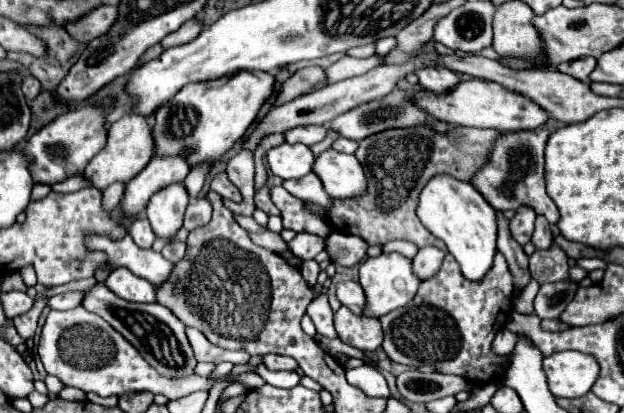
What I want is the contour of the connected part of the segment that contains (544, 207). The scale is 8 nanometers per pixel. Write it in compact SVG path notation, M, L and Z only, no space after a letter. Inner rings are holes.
M535 129L535 131L517 131L509 133L497 139L497 145L491 153L491 159L487 165L483 165L477 175L471 179L471 183L477 187L477 191L487 199L487 203L493 209L517 209L519 205L531 205L535 213L545 215L549 223L557 223L557 205L549 199L549 193L545 191L545 143L549 139L547 129Z

